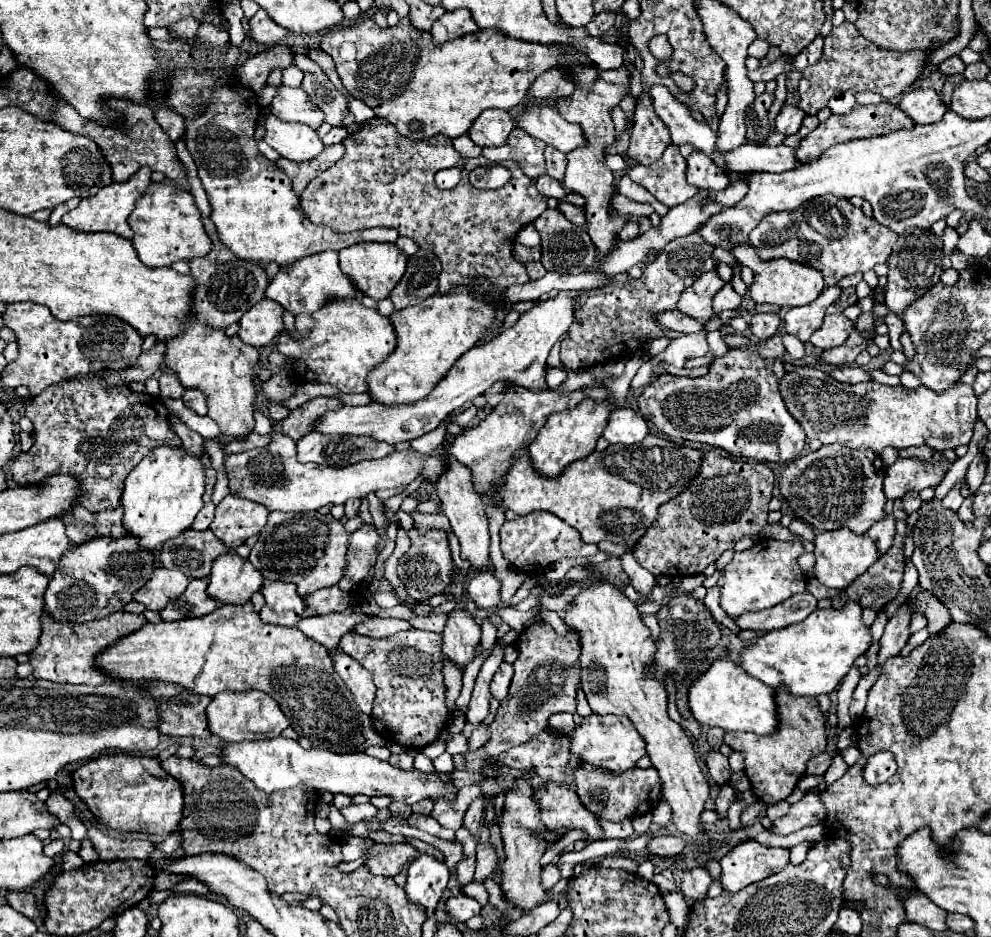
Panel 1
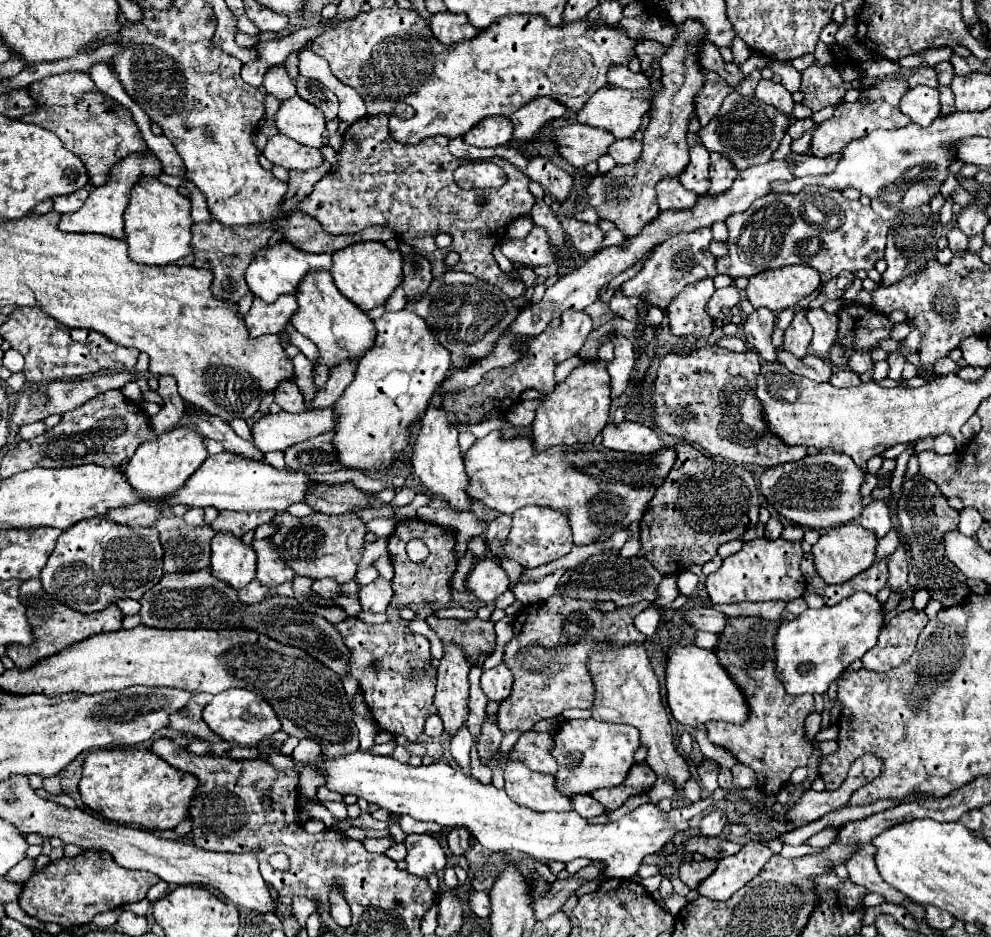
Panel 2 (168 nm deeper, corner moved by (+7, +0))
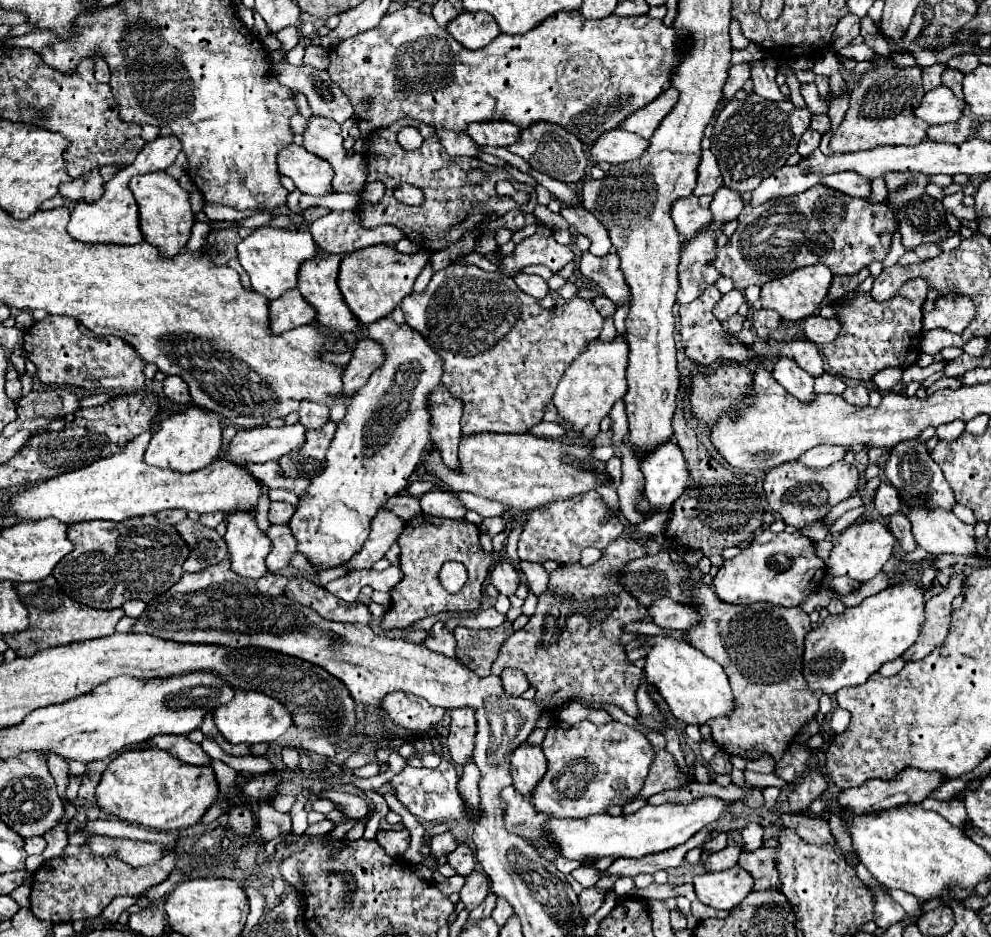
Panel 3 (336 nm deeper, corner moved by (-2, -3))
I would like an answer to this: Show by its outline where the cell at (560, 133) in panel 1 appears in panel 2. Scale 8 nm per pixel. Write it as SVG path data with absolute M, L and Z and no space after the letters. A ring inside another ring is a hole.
M572 124L558 128L554 134L554 142L558 154L566 162L570 162L576 168L584 168L586 164L606 154L608 146L614 142L614 136L602 128Z

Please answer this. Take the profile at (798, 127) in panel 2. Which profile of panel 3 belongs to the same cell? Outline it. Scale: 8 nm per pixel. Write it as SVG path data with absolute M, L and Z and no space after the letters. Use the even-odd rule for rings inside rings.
M809 129L807 133L803 133L803 137L801 137L801 141L799 141L799 155L801 157L807 157L807 155L811 155L811 151L815 151L817 147L819 147L819 141L821 141L821 135L817 133L817 131L813 131L813 129Z

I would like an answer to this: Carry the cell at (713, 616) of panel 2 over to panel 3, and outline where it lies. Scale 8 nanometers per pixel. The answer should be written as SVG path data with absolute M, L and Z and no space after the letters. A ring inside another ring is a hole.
M659 599L659 603L651 603L647 613L653 617L653 623L663 629L689 629L699 623L699 613L691 607L683 607L681 603L671 603L671 599Z

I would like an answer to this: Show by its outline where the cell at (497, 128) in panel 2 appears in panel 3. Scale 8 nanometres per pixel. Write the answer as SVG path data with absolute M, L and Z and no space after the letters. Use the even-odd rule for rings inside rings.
M483 121L471 123L467 135L477 145L493 145L493 147L509 147L519 139L521 129L509 121Z

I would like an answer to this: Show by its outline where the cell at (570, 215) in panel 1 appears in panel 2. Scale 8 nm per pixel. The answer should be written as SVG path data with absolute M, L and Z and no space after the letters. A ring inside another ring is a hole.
M560 216L560 224L562 224L566 236L570 238L572 246L580 254L594 252L604 242L604 232L596 224L586 224L586 222L580 222L572 216Z

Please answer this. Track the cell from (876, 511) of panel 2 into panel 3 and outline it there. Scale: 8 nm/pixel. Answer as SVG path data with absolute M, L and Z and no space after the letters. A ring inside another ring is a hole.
M881 483L879 489L875 491L875 507L881 517L897 513L901 509L899 491L895 491L895 487L891 487L889 483Z

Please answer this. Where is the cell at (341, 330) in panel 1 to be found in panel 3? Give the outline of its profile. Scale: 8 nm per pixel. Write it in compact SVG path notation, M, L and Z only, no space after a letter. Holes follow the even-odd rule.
M319 251L319 255L315 255L315 259L307 259L307 263L303 263L303 267L299 267L297 287L299 287L301 295L305 297L305 301L317 309L319 325L323 325L331 331L359 331L361 333L361 325L353 319L353 313L345 305L341 291L337 287L339 263L341 263L341 255L331 255L331 253Z

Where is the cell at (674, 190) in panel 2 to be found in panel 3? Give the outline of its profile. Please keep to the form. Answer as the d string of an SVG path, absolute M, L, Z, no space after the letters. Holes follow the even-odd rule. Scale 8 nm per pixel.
M695 195L679 199L671 209L677 233L683 237L683 243L693 239L699 231L705 231L713 219L709 209L703 209Z

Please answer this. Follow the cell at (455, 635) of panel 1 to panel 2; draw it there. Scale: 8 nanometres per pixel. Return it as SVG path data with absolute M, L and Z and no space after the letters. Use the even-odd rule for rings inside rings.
M444 644L444 656L436 668L436 696L434 706L444 722L448 734L454 734L468 720L468 672L472 664L466 660L462 648Z

